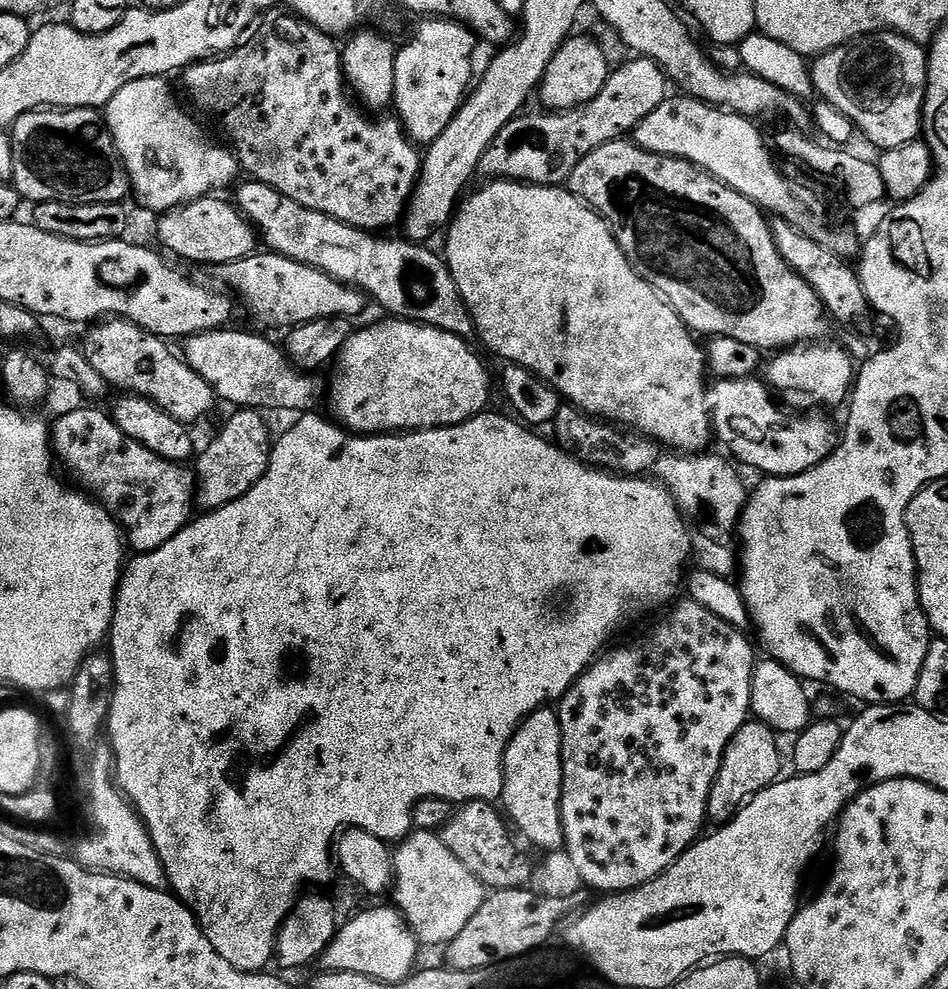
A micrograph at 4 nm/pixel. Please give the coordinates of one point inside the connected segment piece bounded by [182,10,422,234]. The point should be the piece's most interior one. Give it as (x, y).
(279, 95)

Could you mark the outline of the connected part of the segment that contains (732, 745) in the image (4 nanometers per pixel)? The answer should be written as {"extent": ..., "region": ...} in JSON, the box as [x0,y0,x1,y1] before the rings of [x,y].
{"extent":[708,718,781,825],"region":[[[755,718],[749,719],[747,724],[740,727],[738,734],[734,734],[734,738],[726,746],[722,766],[710,790],[708,816],[711,823],[713,820],[713,825],[728,823],[753,796],[781,779],[780,748],[776,745],[776,740],[777,733]]]}

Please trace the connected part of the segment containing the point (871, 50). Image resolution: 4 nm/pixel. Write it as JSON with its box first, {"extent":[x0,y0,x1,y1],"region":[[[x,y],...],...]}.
{"extent":[811,32,928,150],"region":[[[873,32],[861,36],[858,46],[845,46],[824,52],[811,61],[812,87],[821,101],[834,106],[876,147],[876,150],[901,148],[922,132],[924,95],[928,85],[928,53],[910,38],[896,32]]]}

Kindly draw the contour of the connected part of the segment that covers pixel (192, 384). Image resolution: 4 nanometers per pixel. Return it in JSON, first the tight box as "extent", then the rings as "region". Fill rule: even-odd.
{"extent":[82,318,218,426],"region":[[[108,318],[89,327],[84,336],[82,351],[90,366],[105,382],[116,390],[128,394],[145,396],[166,414],[178,422],[192,426],[199,416],[204,416],[218,404],[216,391],[208,385],[206,378],[185,364],[179,355],[168,349],[167,339],[150,334],[134,322],[119,318]]]}

